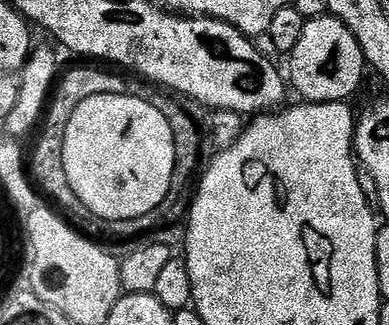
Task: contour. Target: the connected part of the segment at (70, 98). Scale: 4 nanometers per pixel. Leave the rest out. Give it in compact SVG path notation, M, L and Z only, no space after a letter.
M96 68L100 69L72 69L65 77L63 74L57 80L54 92L51 94L46 106L46 116L42 121L42 128L44 127L44 130L41 131L40 138L37 139L36 146L32 149L30 177L34 182L35 188L43 196L45 193L53 201L53 203L51 202L53 206L61 205L61 207L56 207L63 210L74 222L75 228L89 238L104 239L100 237L109 237L108 241L112 243L119 242L121 239L140 239L143 238L143 233L147 233L147 235L151 234L165 224L164 213L168 213L168 209L157 207L160 213L150 211L147 217L139 217L138 219L130 219L129 221L107 221L101 217L96 217L86 207L86 203L82 203L82 199L78 199L78 195L74 195L74 187L70 187L70 183L66 179L66 167L62 164L62 143L66 135L66 123L70 123L70 115L74 115L78 103L86 103L86 99L90 99L94 95L102 95L103 93L140 95L145 92L143 90L145 85L143 80L132 79L136 81L127 81L126 78L119 77L116 73L107 73L104 70L107 68Z

